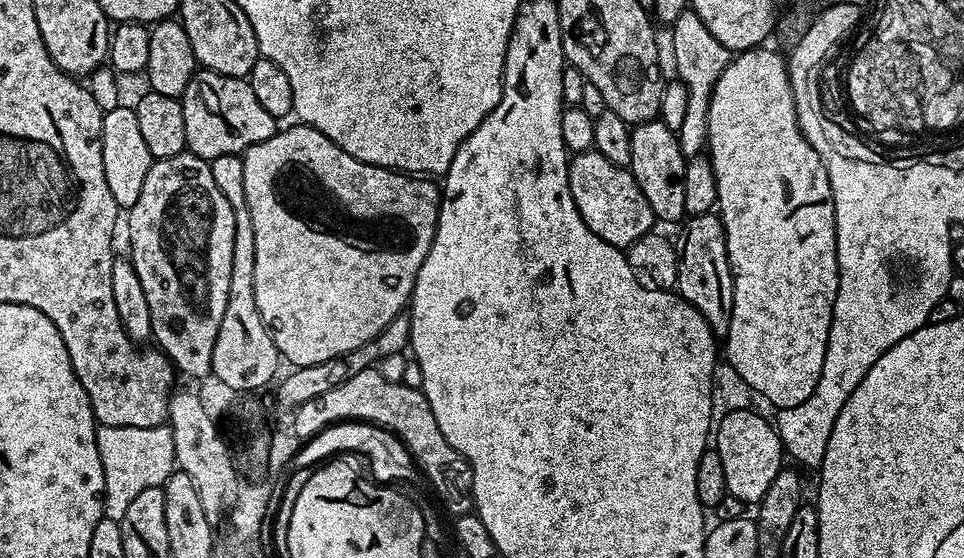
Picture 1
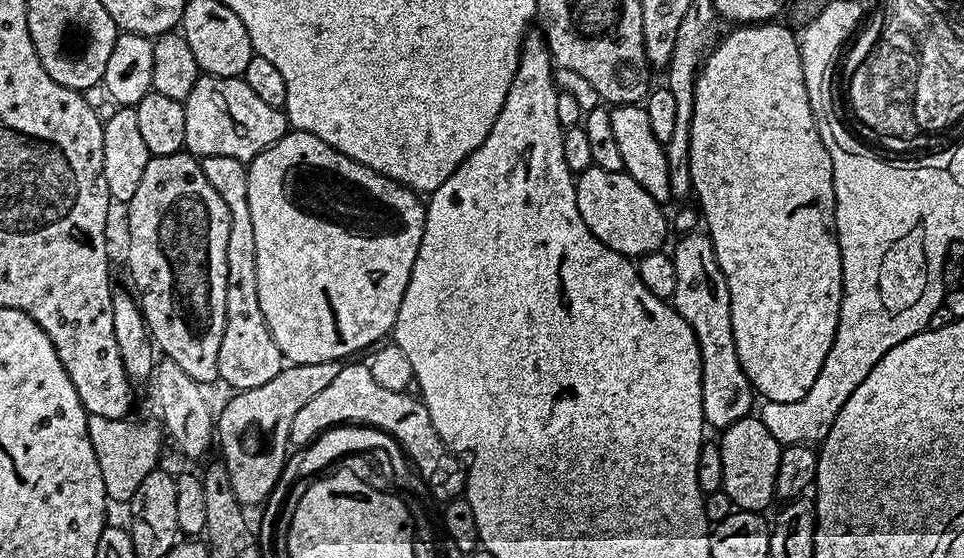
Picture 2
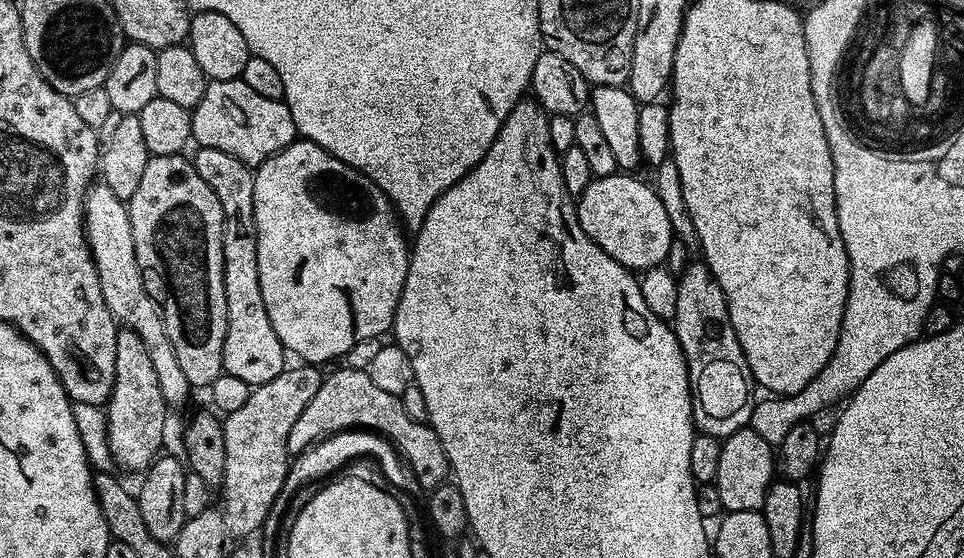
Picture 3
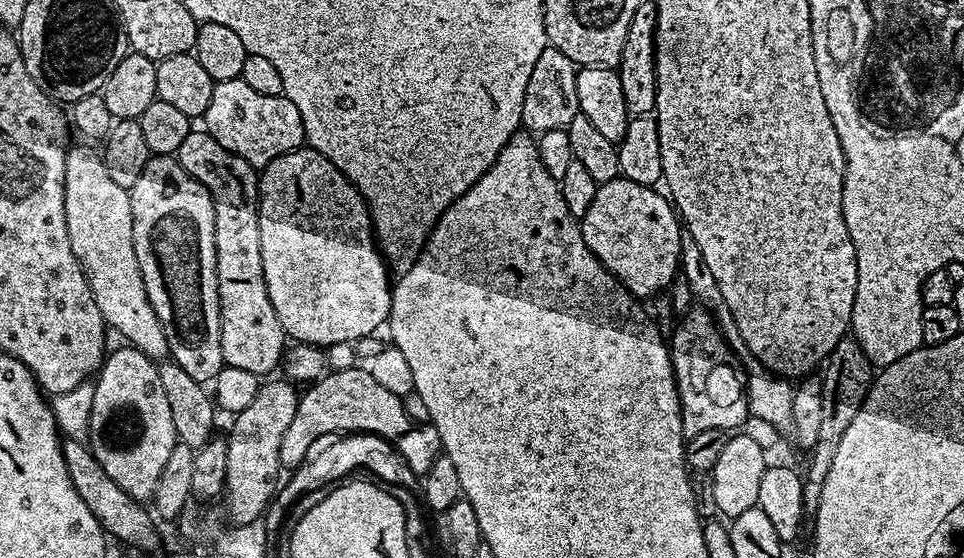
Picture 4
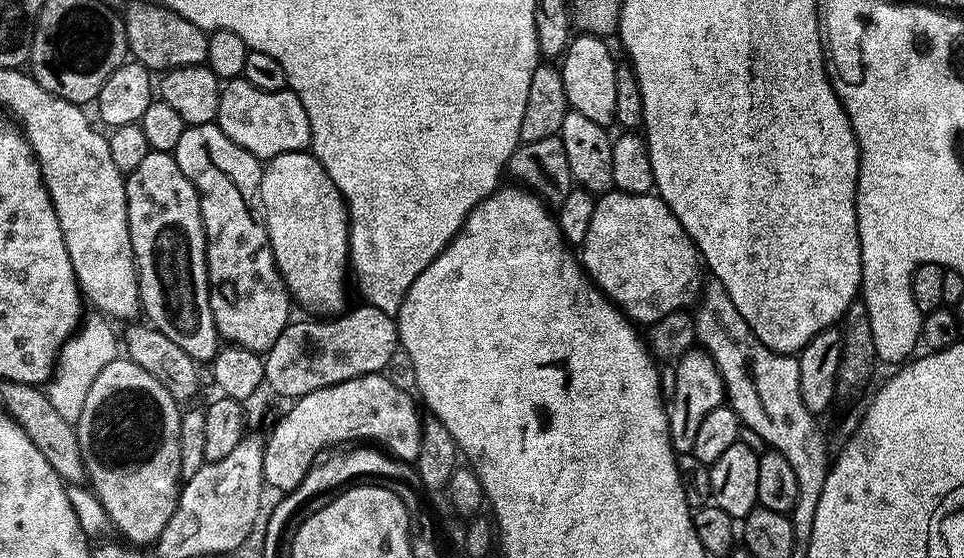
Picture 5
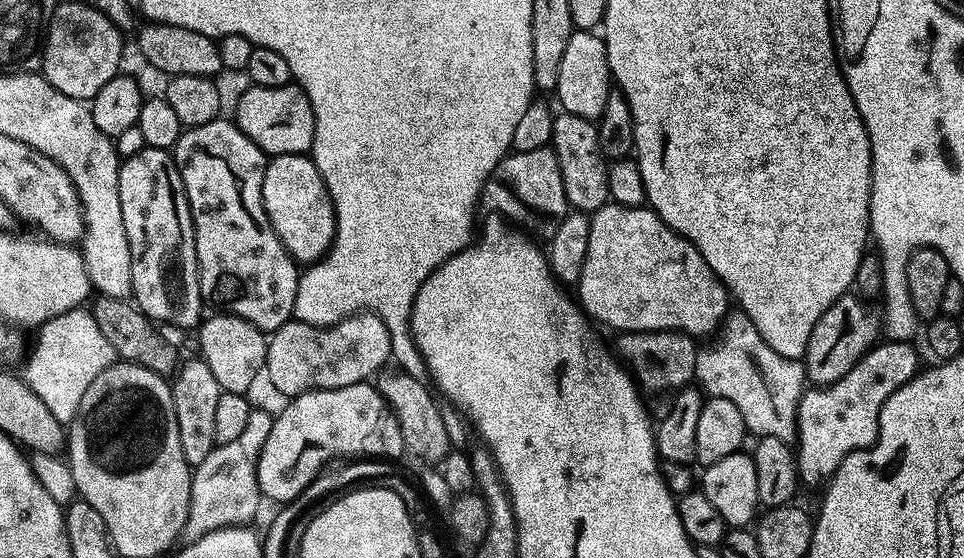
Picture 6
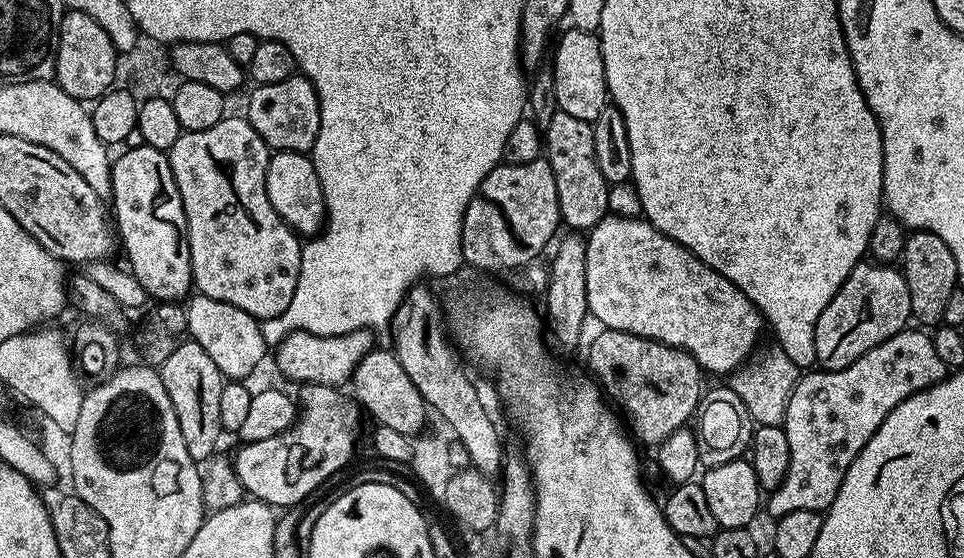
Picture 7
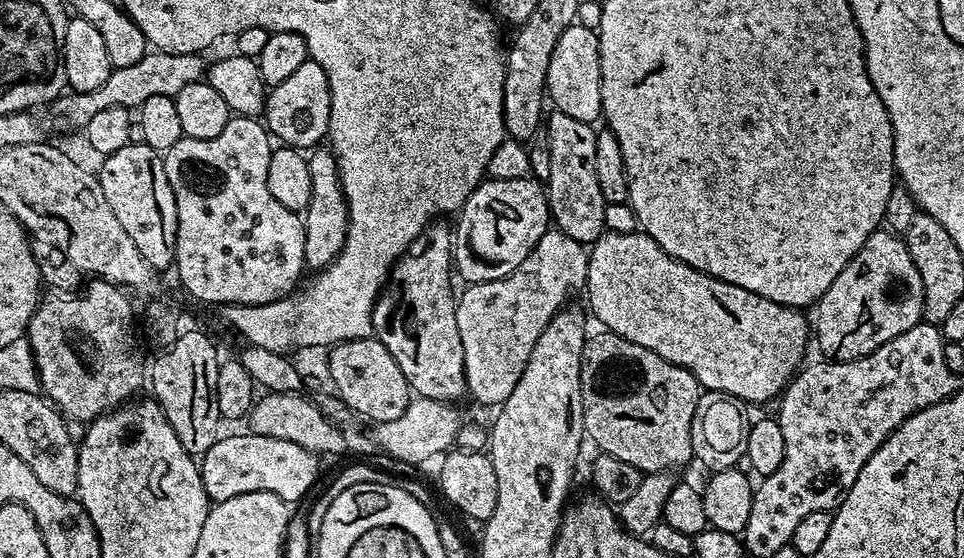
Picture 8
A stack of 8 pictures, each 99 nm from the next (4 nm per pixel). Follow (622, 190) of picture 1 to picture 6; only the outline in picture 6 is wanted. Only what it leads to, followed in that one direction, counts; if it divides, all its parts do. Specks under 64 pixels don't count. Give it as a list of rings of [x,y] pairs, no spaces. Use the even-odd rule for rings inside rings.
[[[609,202],[601,206],[597,212],[591,213],[590,219],[592,221],[590,226],[590,246],[586,250],[586,262],[582,266],[582,274],[580,275],[578,303],[597,325],[605,324],[608,328],[616,328],[615,331],[617,333],[670,330],[671,332],[684,332],[687,336],[693,338],[701,338],[700,336],[708,335],[708,337],[711,337],[719,329],[720,323],[723,322],[724,317],[730,311],[730,293],[714,272],[708,268],[706,258],[702,258],[702,254],[696,251],[695,246],[686,237],[675,235],[672,228],[666,226],[666,222],[662,222],[662,218],[658,218],[658,214],[647,206],[631,208],[630,206]]]

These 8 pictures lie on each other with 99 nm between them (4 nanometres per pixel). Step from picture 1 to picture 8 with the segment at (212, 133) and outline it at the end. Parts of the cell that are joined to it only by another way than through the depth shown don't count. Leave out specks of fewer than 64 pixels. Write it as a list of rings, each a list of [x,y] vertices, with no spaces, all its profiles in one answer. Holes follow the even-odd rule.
[[[309,58],[294,70],[294,74],[290,74],[290,78],[286,78],[286,82],[278,82],[278,86],[268,88],[262,120],[269,133],[277,141],[280,139],[281,145],[297,150],[315,149],[321,143],[319,140],[327,137],[330,122],[330,90],[322,66]]]

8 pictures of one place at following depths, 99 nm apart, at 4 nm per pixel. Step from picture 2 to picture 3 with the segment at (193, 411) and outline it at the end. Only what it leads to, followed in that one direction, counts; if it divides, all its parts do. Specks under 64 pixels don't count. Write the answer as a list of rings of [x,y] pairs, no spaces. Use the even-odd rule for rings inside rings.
[[[103,182],[93,183],[88,190],[88,197],[84,199],[84,234],[88,238],[92,261],[98,270],[98,286],[102,286],[102,298],[106,298],[110,314],[116,319],[117,325],[134,330],[134,334],[142,338],[142,343],[150,353],[154,371],[158,373],[158,386],[162,386],[165,404],[173,409],[182,407],[188,400],[190,385],[186,374],[182,374],[182,366],[178,366],[178,354],[174,354],[170,334],[166,334],[161,305],[157,297],[155,300],[144,285],[146,272],[141,268],[134,250],[128,205],[118,199],[114,190],[110,190]]]

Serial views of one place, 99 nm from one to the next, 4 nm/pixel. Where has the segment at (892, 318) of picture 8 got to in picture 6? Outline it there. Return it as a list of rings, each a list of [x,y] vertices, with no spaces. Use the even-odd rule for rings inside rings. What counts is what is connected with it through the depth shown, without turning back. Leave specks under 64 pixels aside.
[[[845,294],[841,300],[833,300],[832,305],[824,309],[822,318],[818,318],[810,334],[810,342],[802,357],[807,379],[813,385],[838,382],[838,378],[845,376],[881,339],[882,320],[877,313],[876,316],[872,313],[872,307],[859,295]]]

